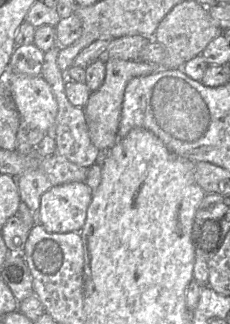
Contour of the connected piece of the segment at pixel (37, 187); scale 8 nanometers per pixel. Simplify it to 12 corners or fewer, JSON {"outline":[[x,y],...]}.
{"outline":[[42,169],[17,177],[21,202],[34,214],[53,185]]}

